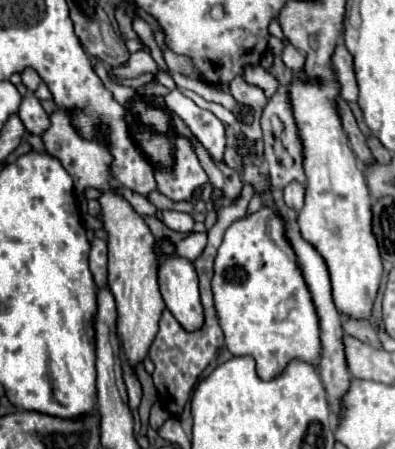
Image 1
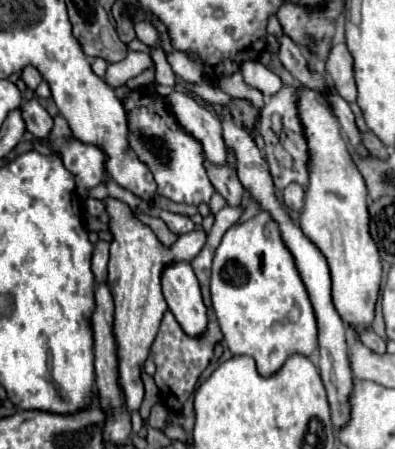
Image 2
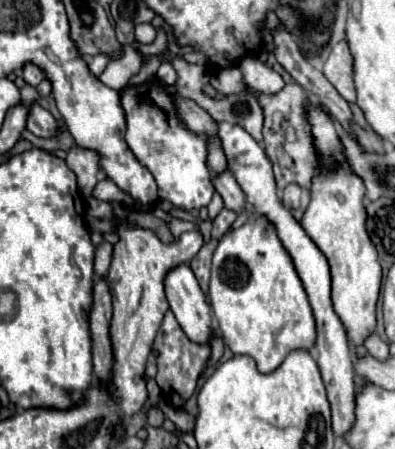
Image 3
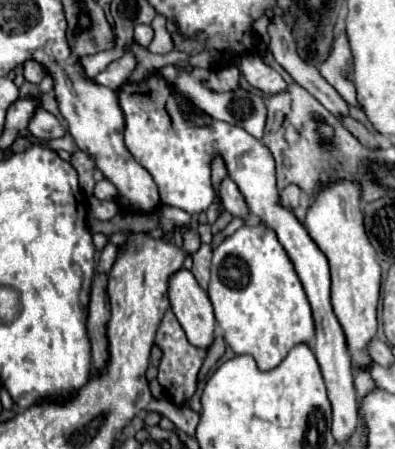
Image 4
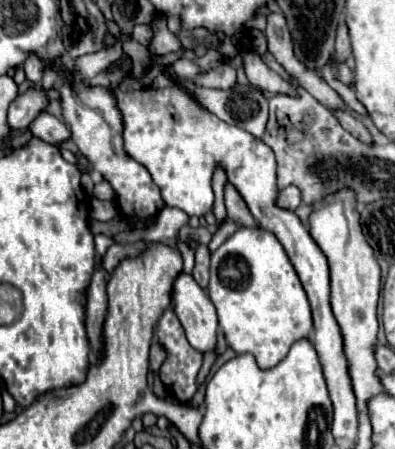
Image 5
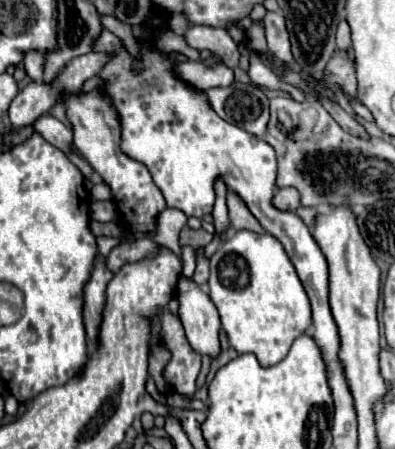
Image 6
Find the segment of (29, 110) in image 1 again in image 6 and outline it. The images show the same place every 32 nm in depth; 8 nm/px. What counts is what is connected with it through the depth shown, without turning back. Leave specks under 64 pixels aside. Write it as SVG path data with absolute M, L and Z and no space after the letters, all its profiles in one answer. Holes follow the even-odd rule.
M42 114L34 124L32 124L34 132L40 134L44 140L48 140L52 146L70 152L72 148L72 130L68 126L64 126L60 120L56 120L50 114Z

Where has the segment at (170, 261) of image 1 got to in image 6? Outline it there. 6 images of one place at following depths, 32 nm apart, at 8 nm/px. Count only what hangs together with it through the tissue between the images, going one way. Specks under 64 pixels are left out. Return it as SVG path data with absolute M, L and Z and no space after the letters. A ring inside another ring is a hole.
M180 276L176 284L178 300L178 318L186 330L190 346L200 352L216 358L220 354L220 318L210 296L204 294L192 278Z

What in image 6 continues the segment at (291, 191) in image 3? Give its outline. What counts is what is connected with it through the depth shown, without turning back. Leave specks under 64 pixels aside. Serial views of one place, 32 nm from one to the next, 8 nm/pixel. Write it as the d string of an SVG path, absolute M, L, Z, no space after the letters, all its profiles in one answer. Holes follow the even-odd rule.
M280 188L274 196L274 206L280 210L294 212L300 206L300 194L296 188Z

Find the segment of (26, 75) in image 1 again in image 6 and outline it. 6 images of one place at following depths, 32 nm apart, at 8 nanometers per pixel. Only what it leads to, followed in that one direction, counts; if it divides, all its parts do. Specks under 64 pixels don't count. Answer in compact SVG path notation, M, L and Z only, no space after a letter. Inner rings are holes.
M32 50L24 56L24 68L30 80L40 82L42 80L42 72L44 72L44 54Z

